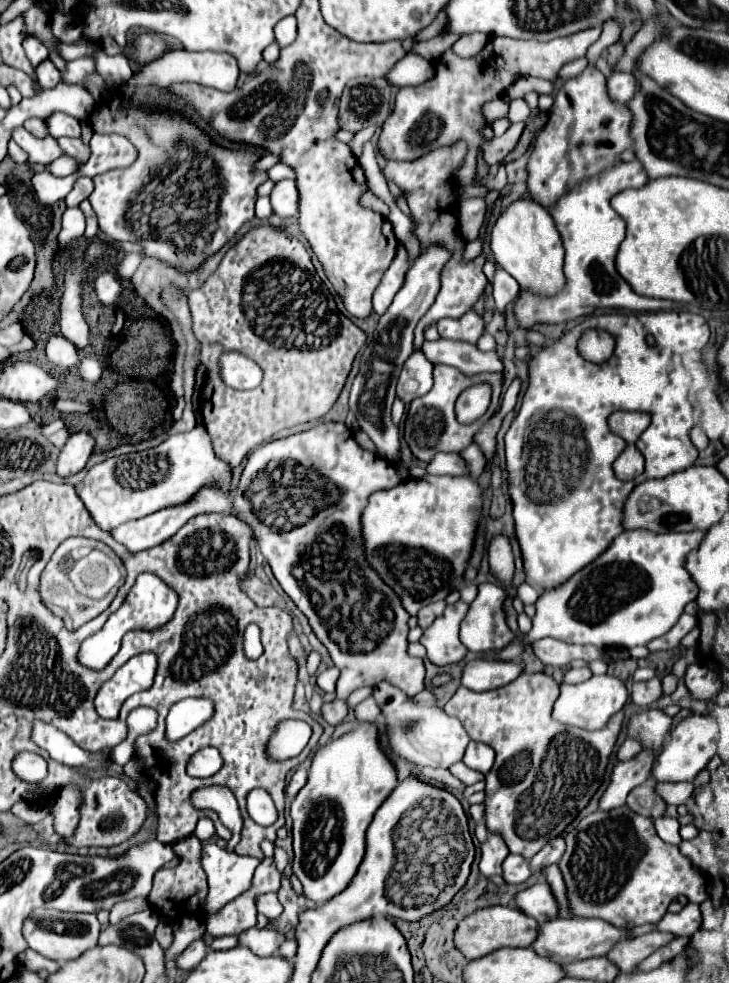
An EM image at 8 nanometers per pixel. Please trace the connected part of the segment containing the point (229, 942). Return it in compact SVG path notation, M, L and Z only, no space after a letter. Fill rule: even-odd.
M219 936L219 938L213 938L209 948L211 950L229 950L233 946L237 946L237 938L235 936Z

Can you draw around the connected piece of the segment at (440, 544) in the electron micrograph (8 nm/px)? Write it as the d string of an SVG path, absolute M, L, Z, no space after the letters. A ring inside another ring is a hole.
M425 476L419 480L405 480L401 486L391 490L383 490L369 498L369 506L361 518L363 524L363 538L369 564L381 574L389 586L399 594L403 600L405 610L411 616L437 600L445 600L451 590L459 590L465 570L469 566L471 550L475 546L477 528L481 520L481 506L483 506L483 490L481 486L469 476Z

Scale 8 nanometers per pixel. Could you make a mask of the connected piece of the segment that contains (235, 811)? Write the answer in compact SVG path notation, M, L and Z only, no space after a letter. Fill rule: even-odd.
M217 784L203 786L191 794L191 804L197 810L213 810L219 814L224 826L232 832L226 850L233 852L237 842L240 841L243 826L243 819L233 792L225 786L217 786Z

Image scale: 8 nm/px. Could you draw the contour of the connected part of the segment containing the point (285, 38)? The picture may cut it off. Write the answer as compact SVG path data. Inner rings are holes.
M287 16L281 22L277 22L275 26L275 40L281 48L289 46L297 36L297 18L295 16Z

